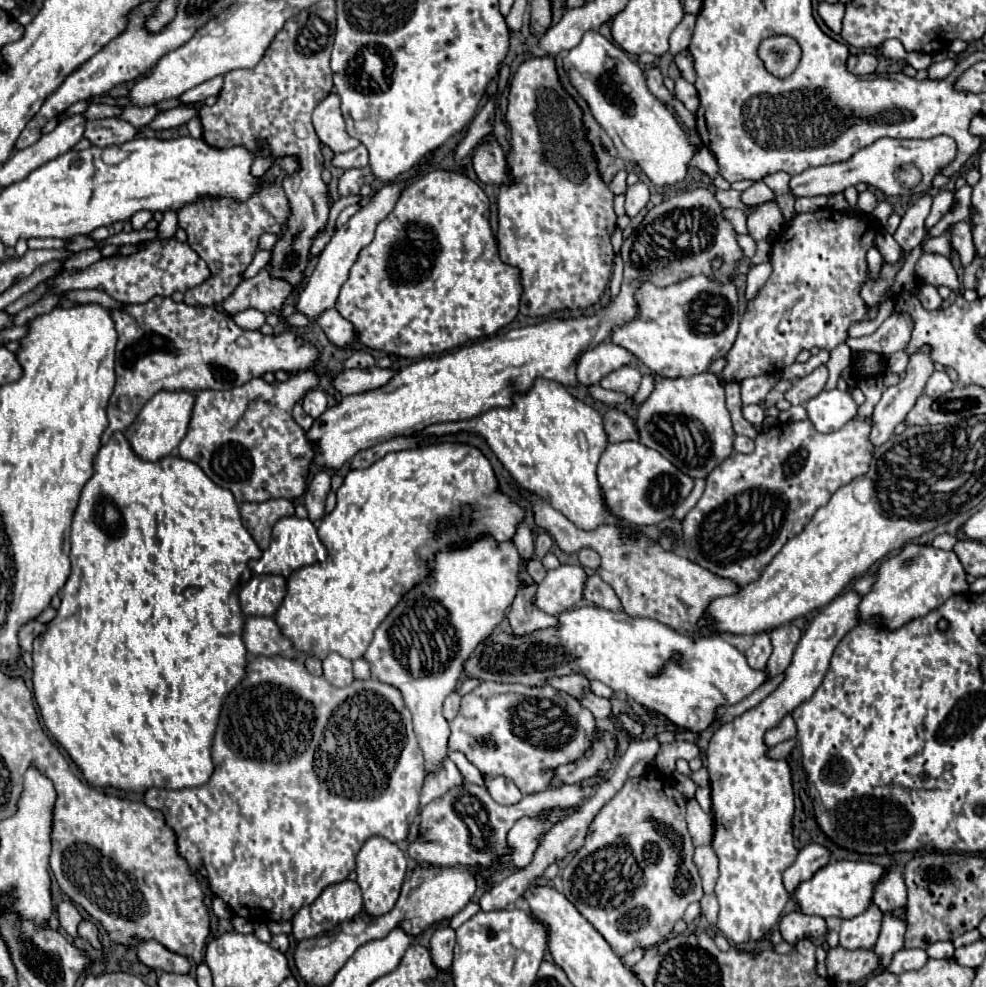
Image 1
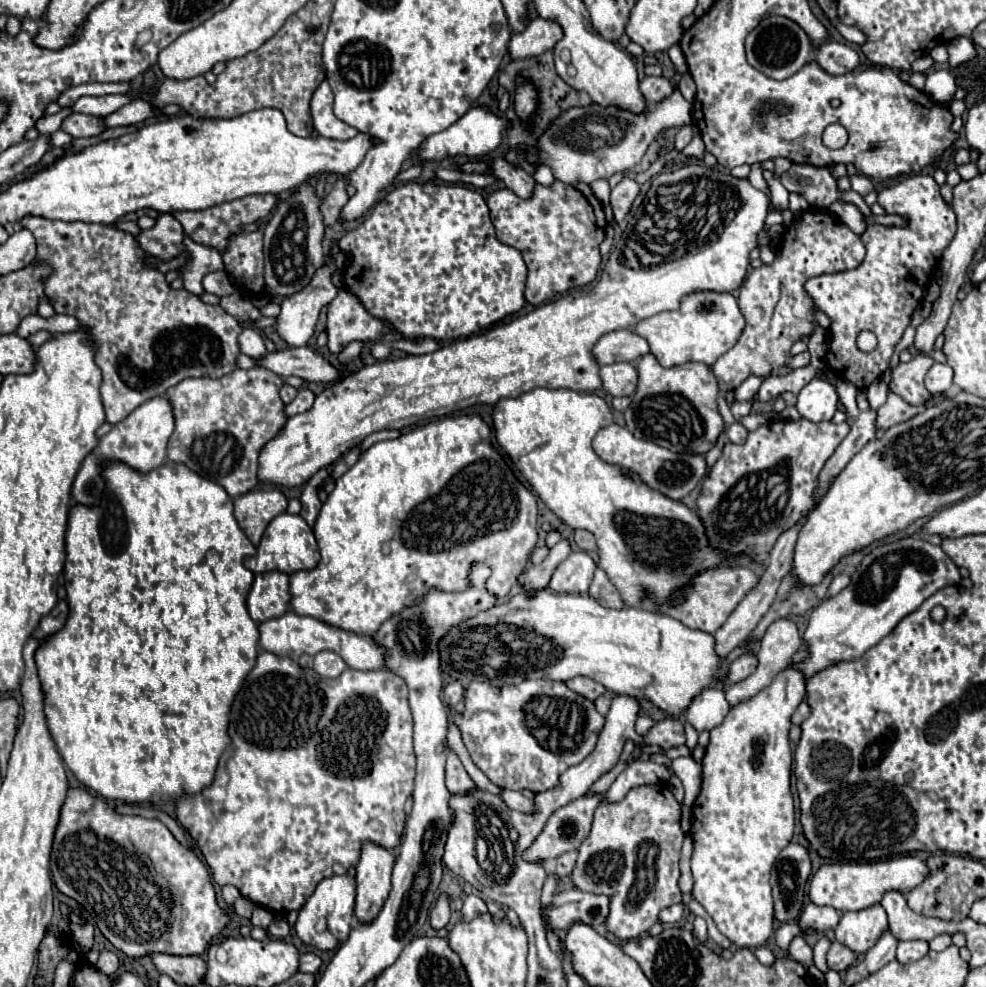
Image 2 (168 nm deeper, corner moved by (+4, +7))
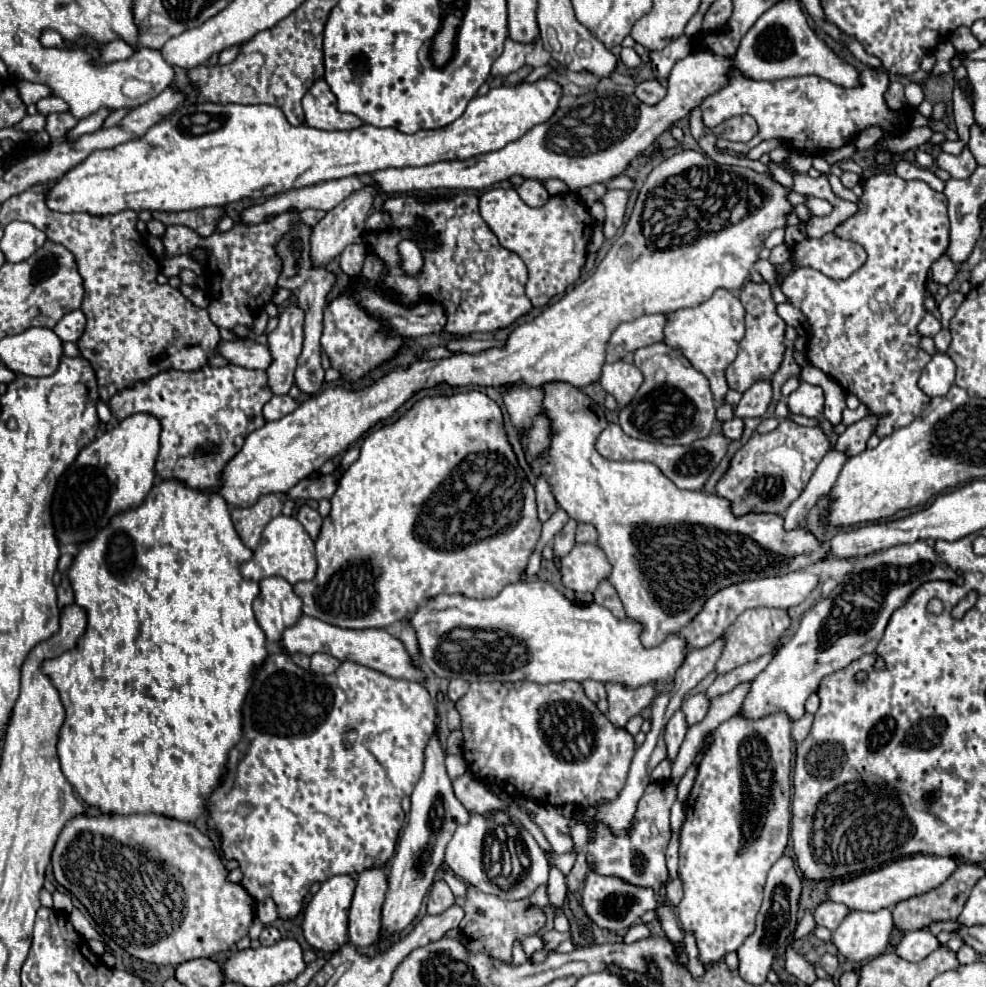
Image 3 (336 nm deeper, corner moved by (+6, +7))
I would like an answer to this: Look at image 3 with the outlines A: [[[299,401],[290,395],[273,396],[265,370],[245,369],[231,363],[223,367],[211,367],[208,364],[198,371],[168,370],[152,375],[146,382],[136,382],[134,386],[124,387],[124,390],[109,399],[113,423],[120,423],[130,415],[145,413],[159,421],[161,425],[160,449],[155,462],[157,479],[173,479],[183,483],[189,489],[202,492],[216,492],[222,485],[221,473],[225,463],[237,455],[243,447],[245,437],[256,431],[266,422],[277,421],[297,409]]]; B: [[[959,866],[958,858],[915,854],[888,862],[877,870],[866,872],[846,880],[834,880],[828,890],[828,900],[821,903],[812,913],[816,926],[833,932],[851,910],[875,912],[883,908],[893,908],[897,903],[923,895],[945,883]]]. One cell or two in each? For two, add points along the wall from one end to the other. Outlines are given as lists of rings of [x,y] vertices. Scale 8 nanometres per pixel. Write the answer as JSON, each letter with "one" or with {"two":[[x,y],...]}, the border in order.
{"A":{"two":[[274,396],[261,409],[262,416],[266,421]]},"B":{"two":[[829,900],[843,902],[852,909]]}}

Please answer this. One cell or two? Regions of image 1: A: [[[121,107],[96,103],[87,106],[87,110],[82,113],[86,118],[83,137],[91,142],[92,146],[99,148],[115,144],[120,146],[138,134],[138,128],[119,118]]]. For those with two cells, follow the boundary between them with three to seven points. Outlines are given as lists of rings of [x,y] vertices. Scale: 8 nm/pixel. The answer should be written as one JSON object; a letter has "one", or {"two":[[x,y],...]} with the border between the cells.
{"A":{"two":[[118,117],[92,118],[86,121]]}}

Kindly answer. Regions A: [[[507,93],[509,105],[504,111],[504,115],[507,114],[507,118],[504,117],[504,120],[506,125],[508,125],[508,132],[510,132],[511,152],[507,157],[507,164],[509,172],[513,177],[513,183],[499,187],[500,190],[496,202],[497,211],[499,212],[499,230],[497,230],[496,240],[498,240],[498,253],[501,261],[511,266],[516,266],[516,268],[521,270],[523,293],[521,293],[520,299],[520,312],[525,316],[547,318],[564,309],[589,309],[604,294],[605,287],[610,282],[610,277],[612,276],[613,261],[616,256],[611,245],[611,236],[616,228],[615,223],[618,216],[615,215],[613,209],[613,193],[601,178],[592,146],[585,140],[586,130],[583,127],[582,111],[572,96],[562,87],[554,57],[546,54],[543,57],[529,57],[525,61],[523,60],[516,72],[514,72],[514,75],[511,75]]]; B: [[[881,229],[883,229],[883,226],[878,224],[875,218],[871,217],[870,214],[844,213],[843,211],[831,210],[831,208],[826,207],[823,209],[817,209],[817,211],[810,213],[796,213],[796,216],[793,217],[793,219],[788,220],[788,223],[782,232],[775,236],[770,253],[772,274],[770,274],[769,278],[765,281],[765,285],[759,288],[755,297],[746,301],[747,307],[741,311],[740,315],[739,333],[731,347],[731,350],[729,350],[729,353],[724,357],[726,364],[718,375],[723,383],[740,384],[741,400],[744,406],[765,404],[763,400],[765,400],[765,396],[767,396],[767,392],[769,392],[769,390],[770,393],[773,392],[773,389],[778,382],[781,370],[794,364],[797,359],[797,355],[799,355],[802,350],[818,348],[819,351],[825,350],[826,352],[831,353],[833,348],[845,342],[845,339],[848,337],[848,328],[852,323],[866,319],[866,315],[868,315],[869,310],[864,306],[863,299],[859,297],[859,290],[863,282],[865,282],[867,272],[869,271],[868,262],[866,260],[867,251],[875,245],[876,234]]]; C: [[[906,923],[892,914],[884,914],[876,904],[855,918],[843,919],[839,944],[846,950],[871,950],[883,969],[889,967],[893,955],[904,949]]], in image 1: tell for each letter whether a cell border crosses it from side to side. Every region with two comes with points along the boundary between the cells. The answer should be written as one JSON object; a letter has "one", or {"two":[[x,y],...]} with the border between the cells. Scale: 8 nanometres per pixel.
{"A":"one","B":{"two":[[778,376],[763,373],[746,377],[739,383]]},"C":{"two":[[884,914],[878,933],[872,951]]}}

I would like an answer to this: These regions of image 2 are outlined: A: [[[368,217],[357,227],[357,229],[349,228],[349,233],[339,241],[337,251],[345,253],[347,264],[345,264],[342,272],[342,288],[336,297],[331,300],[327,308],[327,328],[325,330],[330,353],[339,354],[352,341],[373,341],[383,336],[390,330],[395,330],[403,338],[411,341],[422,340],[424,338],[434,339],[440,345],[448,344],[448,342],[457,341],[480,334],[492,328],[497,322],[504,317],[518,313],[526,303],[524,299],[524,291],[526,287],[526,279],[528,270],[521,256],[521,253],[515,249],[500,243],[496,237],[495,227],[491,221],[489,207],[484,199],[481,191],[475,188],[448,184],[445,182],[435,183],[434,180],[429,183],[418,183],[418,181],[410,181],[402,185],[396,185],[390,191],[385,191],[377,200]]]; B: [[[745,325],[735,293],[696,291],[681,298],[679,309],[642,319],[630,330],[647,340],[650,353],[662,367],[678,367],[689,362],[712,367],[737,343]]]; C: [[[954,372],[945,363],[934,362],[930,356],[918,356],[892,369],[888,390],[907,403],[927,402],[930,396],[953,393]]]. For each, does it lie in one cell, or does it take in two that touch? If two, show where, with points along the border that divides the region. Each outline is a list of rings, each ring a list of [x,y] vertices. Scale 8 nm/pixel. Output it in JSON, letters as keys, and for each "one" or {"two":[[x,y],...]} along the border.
{"A":{"two":[[342,288],[346,288],[373,316],[382,320],[390,329]]},"B":"one","C":{"two":[[934,362],[926,372],[923,380],[924,386],[932,395]]}}

